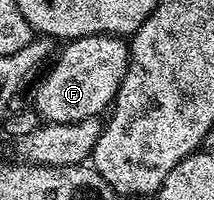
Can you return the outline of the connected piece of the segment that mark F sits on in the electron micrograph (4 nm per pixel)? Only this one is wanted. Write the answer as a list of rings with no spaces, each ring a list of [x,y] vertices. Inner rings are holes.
[[[109,33],[77,37],[75,41],[67,42],[60,58],[51,62],[52,70],[36,89],[34,108],[37,114],[45,122],[54,123],[99,118],[116,100],[116,92],[128,70],[128,46],[125,38],[111,37]]]

